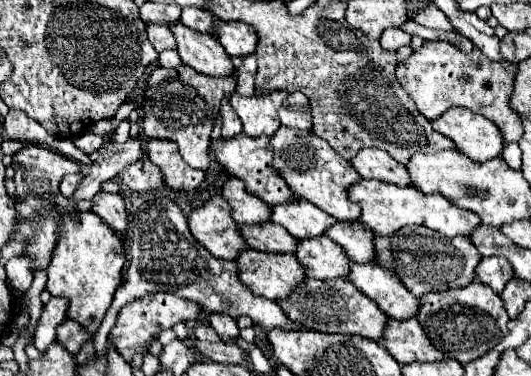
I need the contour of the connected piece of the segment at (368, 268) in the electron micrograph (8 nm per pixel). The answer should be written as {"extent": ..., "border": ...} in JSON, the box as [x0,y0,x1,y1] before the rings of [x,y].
{"extent":[350,262,418,320],"border":[[[376,262],[350,264],[350,282],[372,298],[390,318],[408,320],[418,314],[418,298],[406,286]]]}

